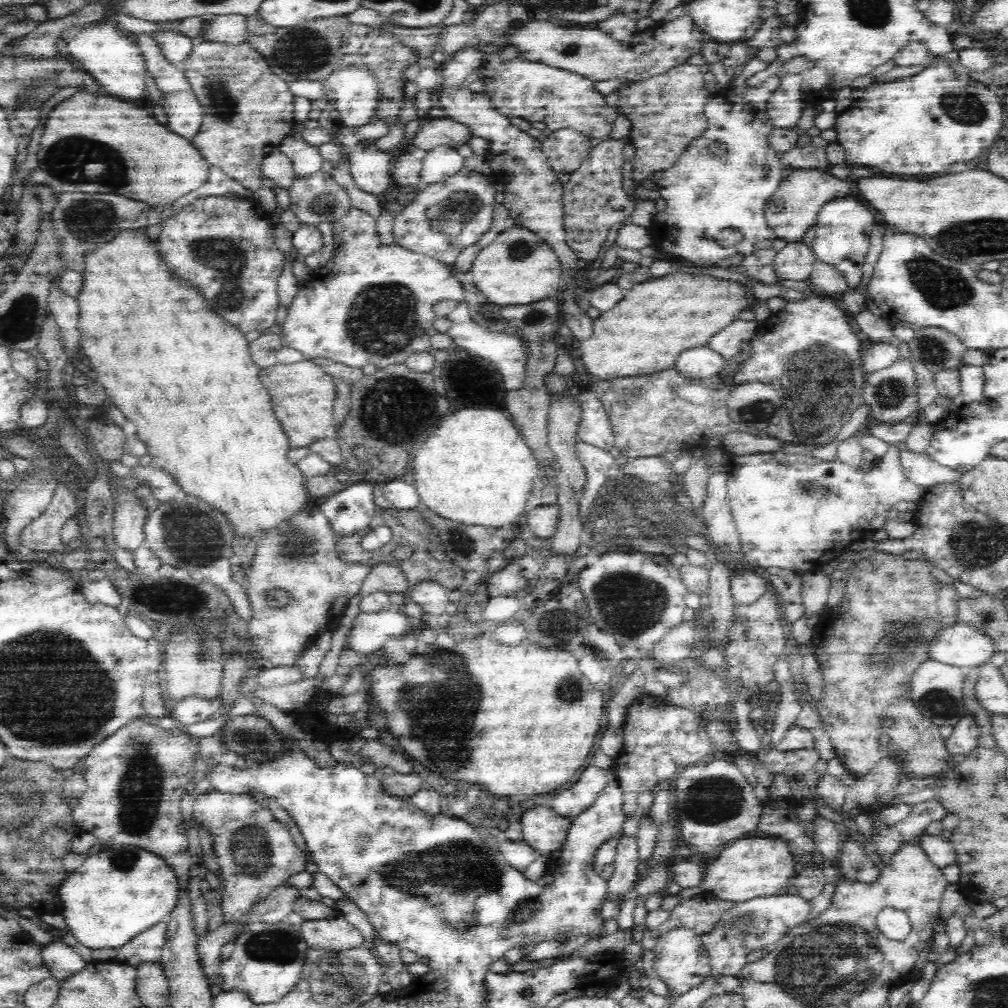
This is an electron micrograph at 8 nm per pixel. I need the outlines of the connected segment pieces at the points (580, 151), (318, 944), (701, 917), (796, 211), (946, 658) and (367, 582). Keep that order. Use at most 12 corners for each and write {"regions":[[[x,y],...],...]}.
{"regions":[[[567,128],[553,131],[542,149],[556,173],[574,172],[595,143]],[[340,915],[299,927],[309,948],[339,953],[366,942]],[[710,892],[681,901],[670,918],[646,928],[642,948],[653,950],[658,938],[674,928],[710,934],[735,902]],[[795,169],[765,204],[776,237],[800,242],[823,204],[850,194],[828,170]],[[962,622],[935,632],[930,659],[963,670],[996,653],[981,630]],[[401,564],[371,567],[361,596],[407,591]]]}

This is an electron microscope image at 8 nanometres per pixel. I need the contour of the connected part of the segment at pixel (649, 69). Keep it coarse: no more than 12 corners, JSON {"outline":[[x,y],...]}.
{"outline":[[688,13],[632,33],[550,18],[518,23],[502,46],[588,80],[626,86],[700,54]]}

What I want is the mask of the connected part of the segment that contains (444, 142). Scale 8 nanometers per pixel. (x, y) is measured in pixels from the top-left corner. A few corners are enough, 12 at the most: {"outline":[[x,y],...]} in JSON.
{"outline":[[446,117],[425,118],[414,136],[418,150],[458,149],[472,133]]}

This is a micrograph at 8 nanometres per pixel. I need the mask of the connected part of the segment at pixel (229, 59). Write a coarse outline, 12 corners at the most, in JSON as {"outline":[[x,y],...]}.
{"outline":[[247,41],[183,66],[208,166],[262,188],[294,93]]}

